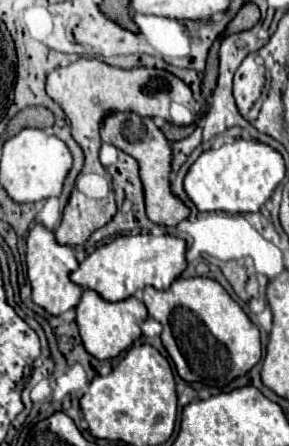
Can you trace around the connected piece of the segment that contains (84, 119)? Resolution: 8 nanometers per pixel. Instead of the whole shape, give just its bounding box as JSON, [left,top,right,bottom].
[46,58,196,176]

